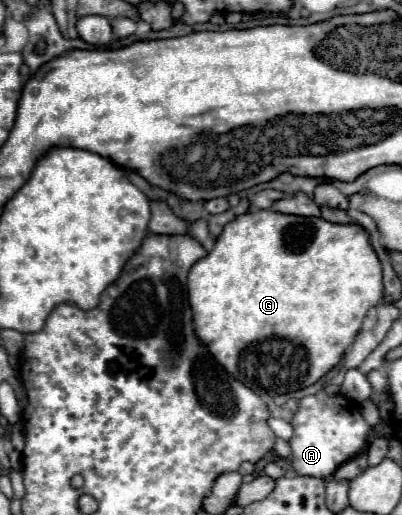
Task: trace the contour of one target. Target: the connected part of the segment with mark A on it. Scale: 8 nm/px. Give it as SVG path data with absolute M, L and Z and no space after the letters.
M316 392L298 400L298 410L290 420L294 434L288 440L290 458L284 460L296 470L300 476L314 476L328 480L334 476L340 464L348 462L352 456L358 456L368 448L370 426L360 414L360 404L342 396L342 394L326 394Z

